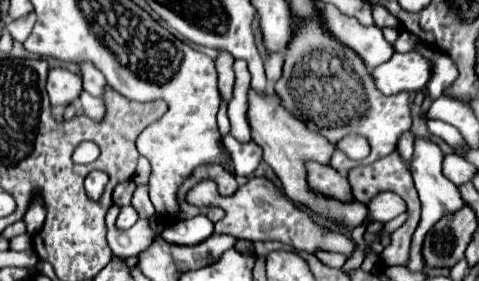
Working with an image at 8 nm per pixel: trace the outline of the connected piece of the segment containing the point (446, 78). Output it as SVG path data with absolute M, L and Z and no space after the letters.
M417 44L417 46L415 46L415 52L417 52L417 54L423 54L423 58L427 58L427 60L433 64L433 68L431 68L431 78L429 78L425 90L427 90L427 94L431 96L431 100L437 100L437 98L443 94L443 90L445 90L449 84L453 84L453 80L457 78L457 74L459 74L459 72L457 72L457 66L451 62L449 56L445 56L443 52L435 50L433 46Z

